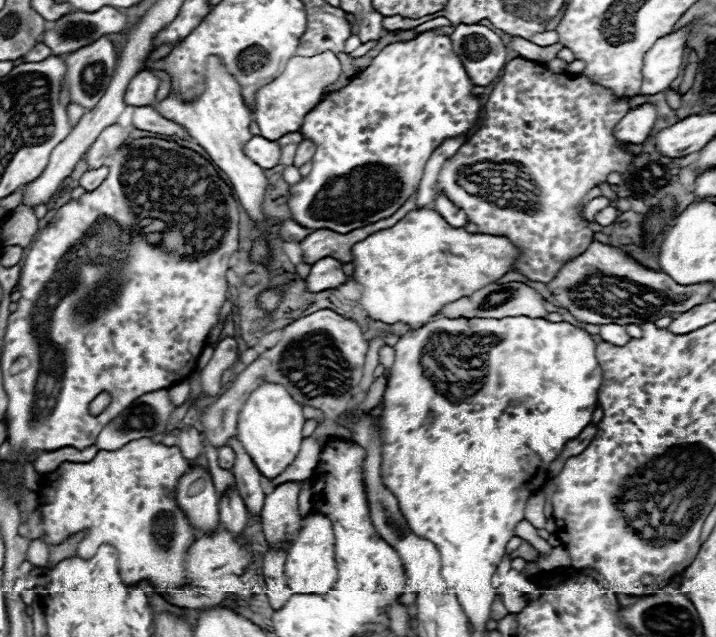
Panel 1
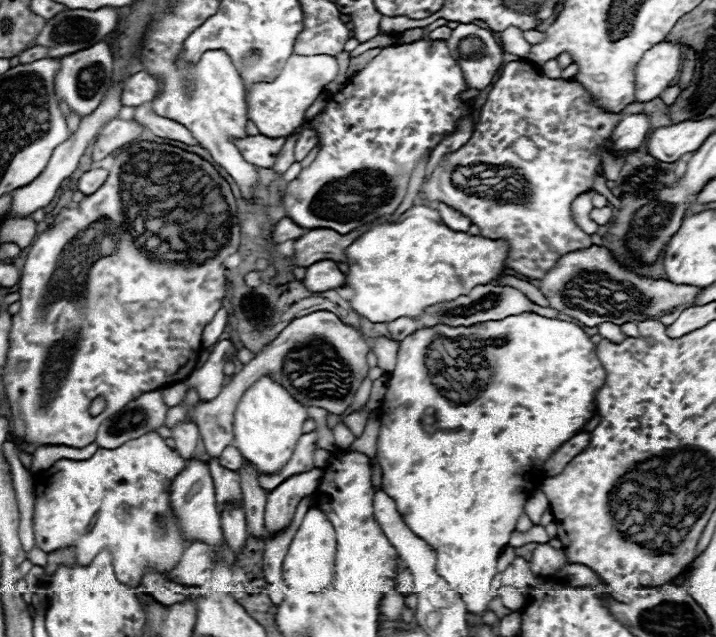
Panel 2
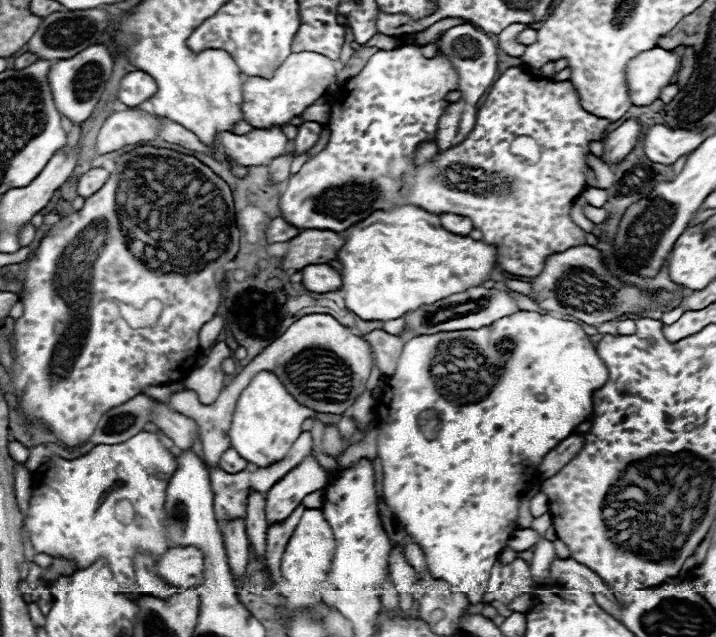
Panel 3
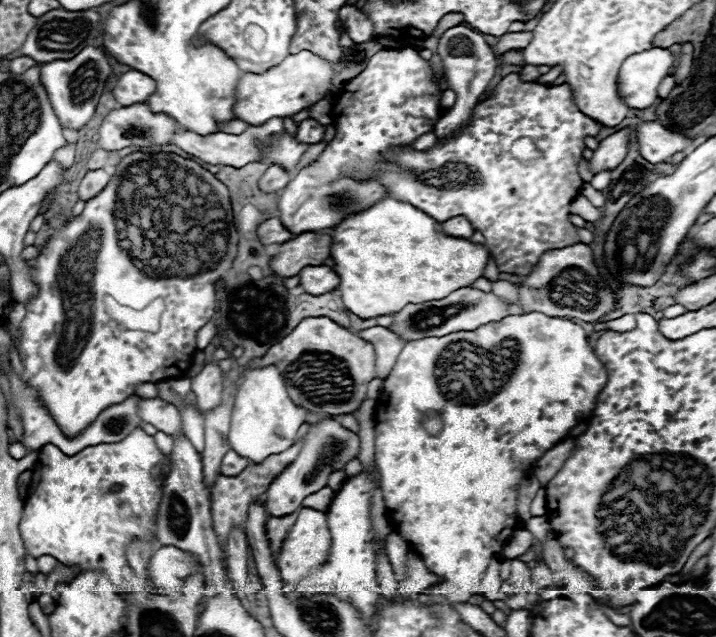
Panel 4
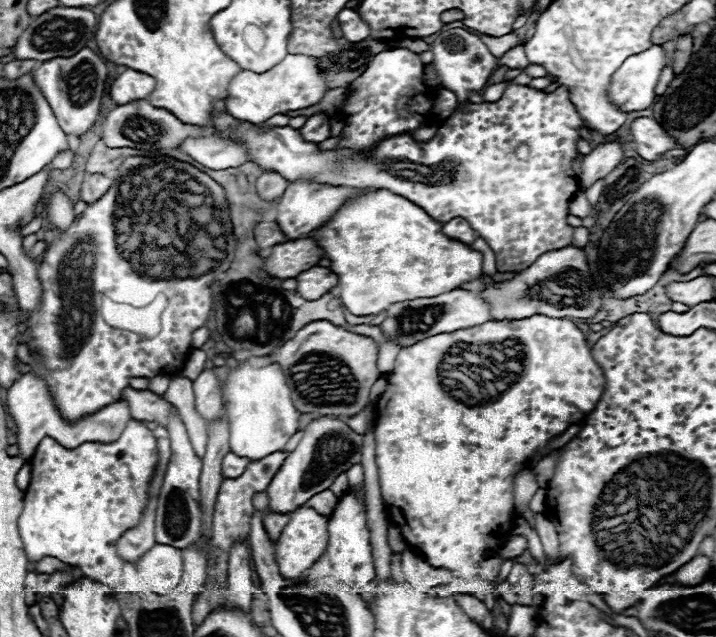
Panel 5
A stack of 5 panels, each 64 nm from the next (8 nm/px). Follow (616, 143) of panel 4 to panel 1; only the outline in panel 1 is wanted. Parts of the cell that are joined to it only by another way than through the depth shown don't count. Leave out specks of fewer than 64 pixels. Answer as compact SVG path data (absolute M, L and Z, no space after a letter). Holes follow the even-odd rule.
M644 104L640 108L630 110L614 128L616 140L622 144L642 144L648 134L652 132L656 122L656 108L650 104Z

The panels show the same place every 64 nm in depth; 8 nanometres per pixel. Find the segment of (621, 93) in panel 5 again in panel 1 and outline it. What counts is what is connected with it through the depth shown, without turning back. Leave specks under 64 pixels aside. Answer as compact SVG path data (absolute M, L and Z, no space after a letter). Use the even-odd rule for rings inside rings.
M688 30L672 32L660 38L646 54L642 68L640 94L658 94L670 88L670 82L680 74L686 50Z

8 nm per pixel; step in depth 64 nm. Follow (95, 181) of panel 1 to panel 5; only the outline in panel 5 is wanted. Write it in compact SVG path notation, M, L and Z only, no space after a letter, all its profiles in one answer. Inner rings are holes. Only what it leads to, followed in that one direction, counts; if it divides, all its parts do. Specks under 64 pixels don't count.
M88 174L82 182L80 188L80 198L86 204L92 204L96 200L100 200L100 196L104 196L104 192L110 188L110 180L102 174Z

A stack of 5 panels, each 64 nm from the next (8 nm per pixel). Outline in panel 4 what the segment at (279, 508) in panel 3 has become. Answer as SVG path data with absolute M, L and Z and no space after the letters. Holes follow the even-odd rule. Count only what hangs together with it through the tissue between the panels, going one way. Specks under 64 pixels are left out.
M330 418L320 420L304 436L302 450L294 458L294 462L290 462L288 468L284 468L284 472L280 472L280 476L276 476L276 480L270 484L270 488L266 492L268 498L266 498L266 504L264 504L266 512L270 512L270 516L286 516L286 514L294 512L296 508L302 506L302 500L308 494L314 494L314 492L322 490L324 486L328 486L330 474L336 472L336 470L344 470L344 466L352 458L356 458L358 452L360 452L358 434L346 430L336 420L330 420Z

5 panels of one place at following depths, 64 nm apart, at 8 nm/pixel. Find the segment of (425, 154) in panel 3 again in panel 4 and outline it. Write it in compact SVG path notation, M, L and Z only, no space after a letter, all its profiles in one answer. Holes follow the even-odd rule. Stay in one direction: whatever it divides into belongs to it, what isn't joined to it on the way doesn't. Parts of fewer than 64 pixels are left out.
M426 132L424 136L418 136L418 138L412 142L412 146L414 146L416 150L430 150L434 144L436 144L436 134L434 134L434 132Z

